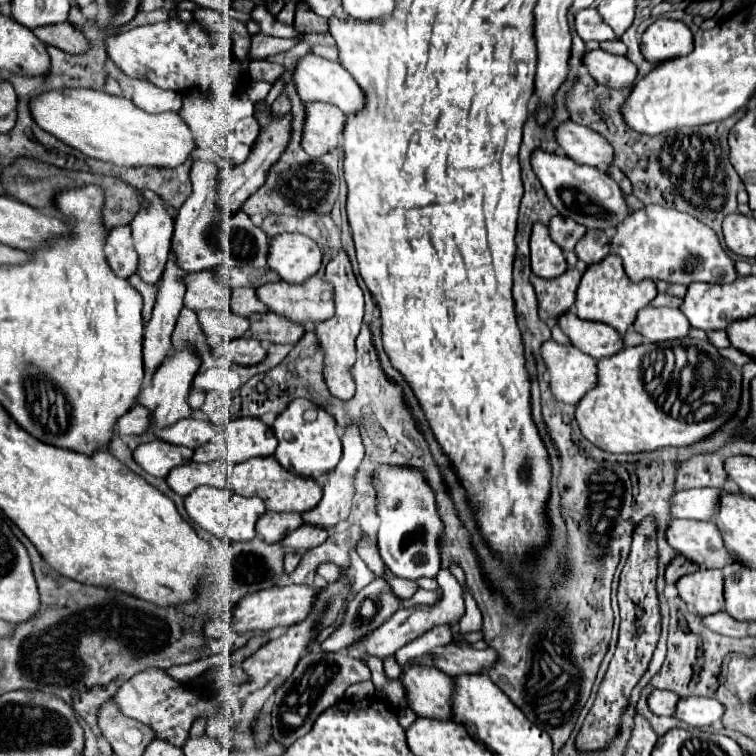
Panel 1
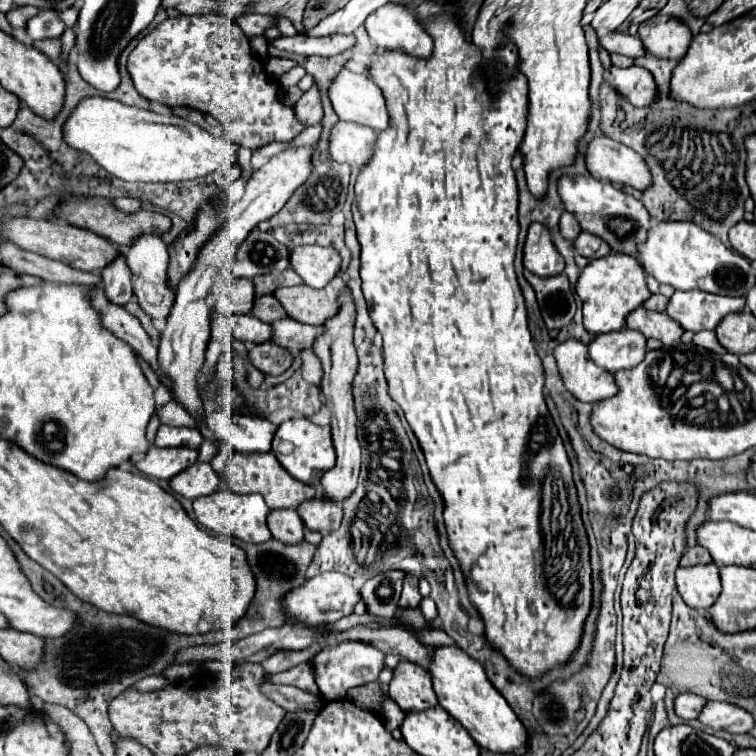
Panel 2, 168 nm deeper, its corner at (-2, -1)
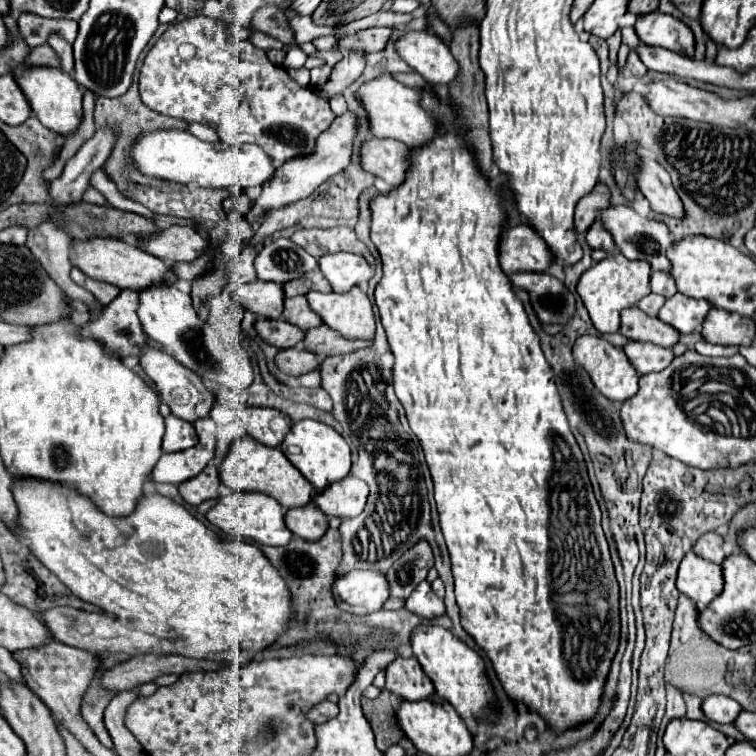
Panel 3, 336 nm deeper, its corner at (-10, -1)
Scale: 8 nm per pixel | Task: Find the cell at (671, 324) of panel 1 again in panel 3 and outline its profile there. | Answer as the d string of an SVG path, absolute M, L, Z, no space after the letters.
M638 307L622 311L620 333L632 341L648 341L660 347L672 347L680 339L680 331L674 331L668 323L658 317L650 317Z

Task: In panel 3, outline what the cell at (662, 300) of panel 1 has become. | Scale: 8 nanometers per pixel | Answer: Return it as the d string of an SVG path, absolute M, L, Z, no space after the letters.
M650 293L650 295L646 295L646 297L638 303L638 307L640 307L644 313L648 313L648 315L656 317L656 315L658 315L658 311L662 309L664 301L666 301L666 297L656 295L656 293Z

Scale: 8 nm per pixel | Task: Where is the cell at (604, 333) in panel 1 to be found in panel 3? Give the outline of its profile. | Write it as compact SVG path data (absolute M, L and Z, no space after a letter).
M628 341L622 347L622 351L626 353L626 357L630 359L630 363L640 375L650 371L662 371L674 359L672 349L658 347L654 343L642 343L642 341Z

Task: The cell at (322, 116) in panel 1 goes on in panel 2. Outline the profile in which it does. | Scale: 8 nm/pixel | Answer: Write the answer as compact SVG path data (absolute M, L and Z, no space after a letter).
M340 121L332 129L330 153L338 163L350 163L356 167L364 167L374 153L376 135L370 127L358 127L356 123Z

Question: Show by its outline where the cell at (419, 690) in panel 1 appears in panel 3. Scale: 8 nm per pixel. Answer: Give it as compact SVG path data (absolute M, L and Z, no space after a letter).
M398 657L386 667L386 689L402 701L422 701L434 693L430 677L414 657Z

